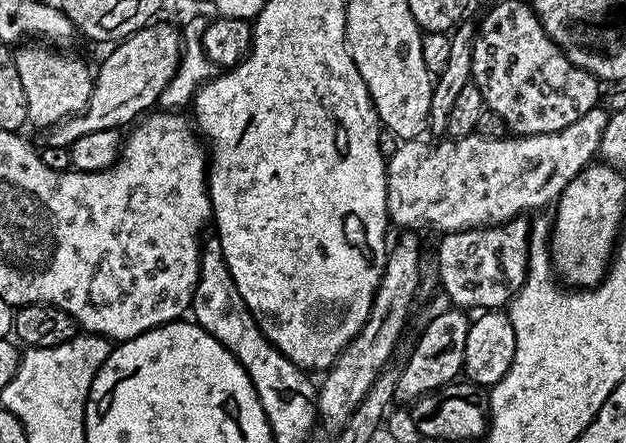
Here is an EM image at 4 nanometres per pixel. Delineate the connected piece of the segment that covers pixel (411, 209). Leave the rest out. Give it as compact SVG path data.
M602 105L594 106L589 112L585 112L585 116L581 116L581 120L576 120L574 124L569 124L569 128L561 128L561 132L553 132L552 134L528 134L526 136L508 136L505 138L482 138L481 135L474 133L464 138L448 138L444 137L436 146L431 146L427 150L427 146L423 140L403 140L400 141L397 152L393 152L393 156L386 159L387 163L387 217L390 225L403 226L399 228L419 228L422 222L428 222L431 226L436 226L439 232L450 232L452 230L473 230L477 226L497 226L505 222L511 221L526 215L526 210L535 210L538 206L550 207L552 203L559 197L559 193L568 186L575 177L588 166L592 165L593 159L599 153L599 145L601 144L601 136L607 127L609 114Z

